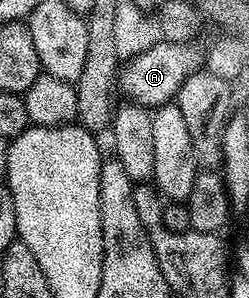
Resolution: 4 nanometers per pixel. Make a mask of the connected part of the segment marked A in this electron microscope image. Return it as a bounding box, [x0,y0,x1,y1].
[116,42,207,110]

